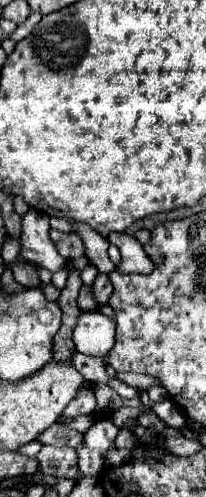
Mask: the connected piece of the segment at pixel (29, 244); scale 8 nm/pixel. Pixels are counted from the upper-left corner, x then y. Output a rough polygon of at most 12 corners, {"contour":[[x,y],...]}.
{"contour":[[30,209],[22,217],[20,257],[66,269],[66,259],[48,237],[48,215]]}

